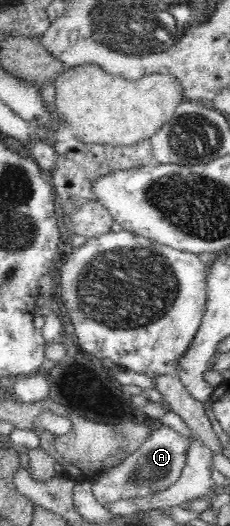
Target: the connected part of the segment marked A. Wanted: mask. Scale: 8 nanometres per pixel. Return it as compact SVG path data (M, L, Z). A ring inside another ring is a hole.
M162 425L161 428L151 431L145 442L123 462L103 469L92 480L93 494L101 505L108 508L120 500L149 497L167 490L182 475L187 460L187 450L189 450L189 438L169 426Z

